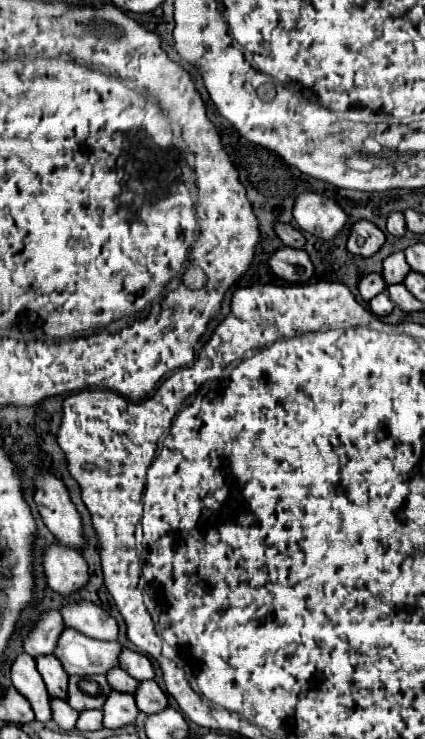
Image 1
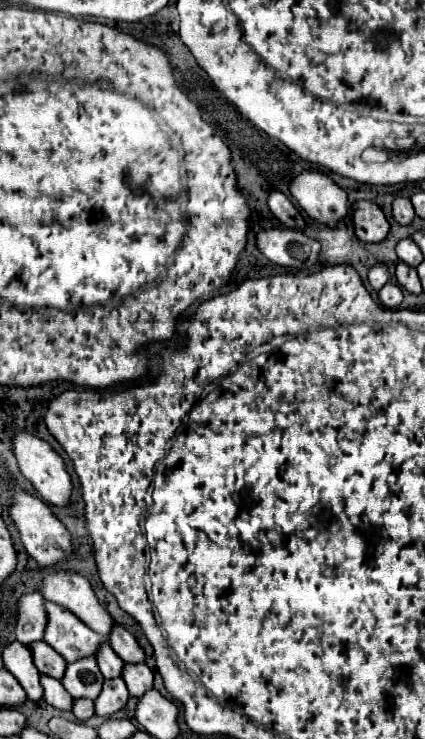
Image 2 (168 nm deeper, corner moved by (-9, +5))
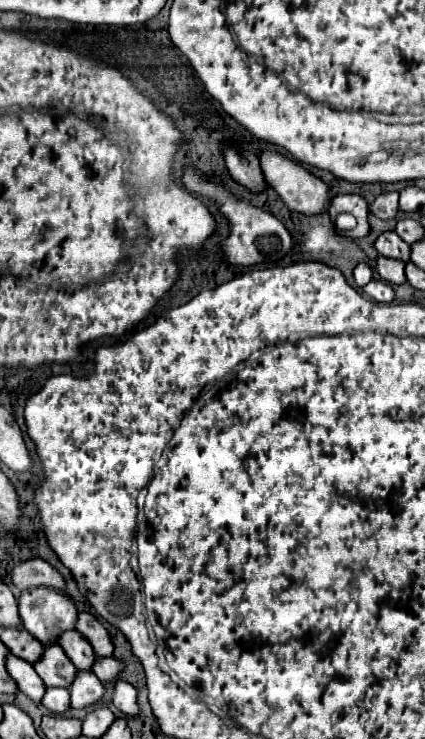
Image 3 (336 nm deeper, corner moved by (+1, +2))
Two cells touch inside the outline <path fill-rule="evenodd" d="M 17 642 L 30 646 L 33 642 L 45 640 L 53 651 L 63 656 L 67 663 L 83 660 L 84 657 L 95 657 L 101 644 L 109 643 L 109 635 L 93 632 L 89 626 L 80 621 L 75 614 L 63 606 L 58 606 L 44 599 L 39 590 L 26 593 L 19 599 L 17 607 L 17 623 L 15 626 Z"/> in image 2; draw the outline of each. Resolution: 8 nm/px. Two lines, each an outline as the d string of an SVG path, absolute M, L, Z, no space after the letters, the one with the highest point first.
M39 590L21 596L15 626L17 642L29 647L33 642L44 639L45 629L48 626L46 601Z
M46 601L45 611L48 612L48 626L43 640L53 651L61 654L67 663L95 657L101 644L109 643L109 635L93 632L63 606Z

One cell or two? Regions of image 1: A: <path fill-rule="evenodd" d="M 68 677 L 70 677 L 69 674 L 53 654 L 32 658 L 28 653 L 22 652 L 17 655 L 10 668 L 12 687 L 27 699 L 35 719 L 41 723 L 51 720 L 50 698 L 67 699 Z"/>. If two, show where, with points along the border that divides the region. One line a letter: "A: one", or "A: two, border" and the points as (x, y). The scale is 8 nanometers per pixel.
A: two, border (34, 658), (36, 670), (50, 697)

